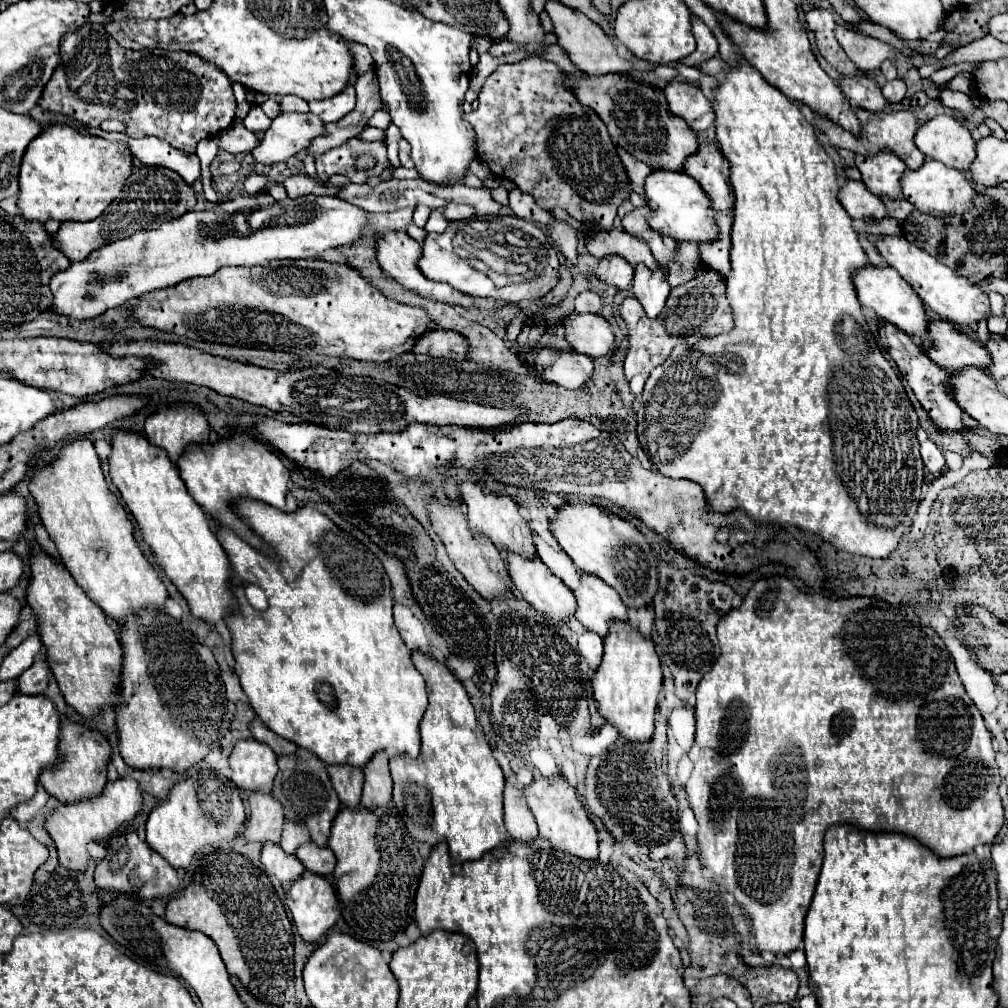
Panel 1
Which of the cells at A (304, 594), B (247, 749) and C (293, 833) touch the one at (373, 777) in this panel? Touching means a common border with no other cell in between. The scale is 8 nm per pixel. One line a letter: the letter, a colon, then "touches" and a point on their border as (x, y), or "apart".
A: touches (375, 753)
B: apart
C: apart

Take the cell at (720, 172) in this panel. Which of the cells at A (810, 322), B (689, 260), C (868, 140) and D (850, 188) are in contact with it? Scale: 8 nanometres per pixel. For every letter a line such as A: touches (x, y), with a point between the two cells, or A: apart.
A: touches (729, 173)
B: apart
C: apart
D: apart

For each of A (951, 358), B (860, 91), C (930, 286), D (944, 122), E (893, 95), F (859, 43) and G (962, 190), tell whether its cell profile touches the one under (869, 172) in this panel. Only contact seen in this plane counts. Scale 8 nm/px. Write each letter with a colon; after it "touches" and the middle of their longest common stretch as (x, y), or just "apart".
A: apart
B: apart
C: apart
D: apart
E: apart
F: apart
G: touches (900, 185)

